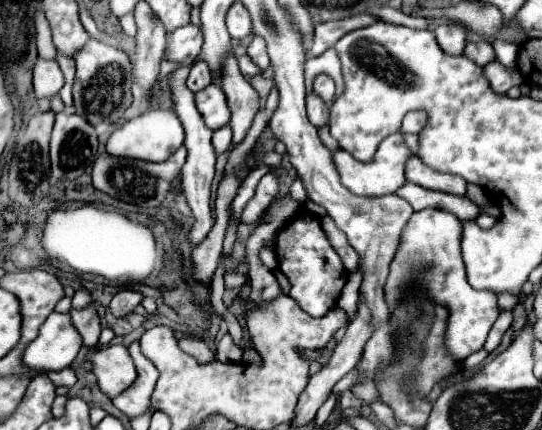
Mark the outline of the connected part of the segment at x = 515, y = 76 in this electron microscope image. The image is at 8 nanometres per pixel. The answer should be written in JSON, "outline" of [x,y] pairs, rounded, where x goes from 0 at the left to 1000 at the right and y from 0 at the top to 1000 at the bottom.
{"outline":[[[910,142],[899,156],[891,156],[891,174],[899,179],[906,207],[913,207],[913,216],[921,216],[921,221],[932,221],[943,202],[965,193],[965,179],[954,160],[939,170],[921,142]]]}

